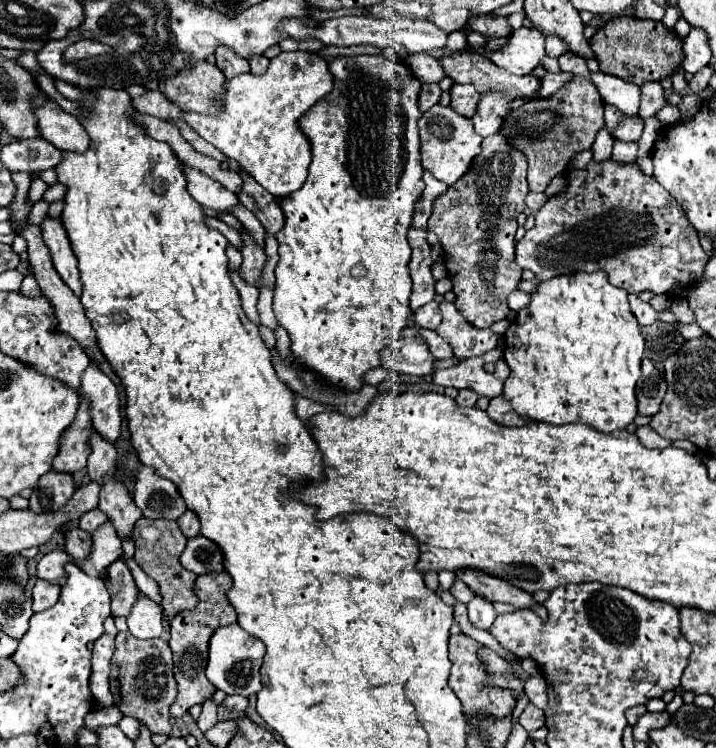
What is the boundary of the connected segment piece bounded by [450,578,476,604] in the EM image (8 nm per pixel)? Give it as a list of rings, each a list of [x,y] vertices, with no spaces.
[[[456,578],[456,582],[452,584],[450,592],[452,592],[452,596],[454,596],[458,602],[462,602],[462,604],[468,604],[468,600],[476,598],[476,592],[472,592],[472,590],[470,590],[464,582],[460,582],[458,578]]]

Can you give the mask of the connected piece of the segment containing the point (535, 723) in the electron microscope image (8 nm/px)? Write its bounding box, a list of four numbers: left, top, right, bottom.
[518,704,544,732]

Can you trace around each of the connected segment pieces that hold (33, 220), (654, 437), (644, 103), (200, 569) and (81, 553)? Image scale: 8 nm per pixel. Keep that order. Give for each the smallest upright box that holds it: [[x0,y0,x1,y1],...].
[[28,200,48,224],[636,426,672,448],[640,82,666,118],[180,536,224,574],[66,526,92,560]]

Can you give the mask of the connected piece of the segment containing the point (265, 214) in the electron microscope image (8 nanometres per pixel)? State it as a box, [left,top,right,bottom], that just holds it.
[238,172,284,234]

